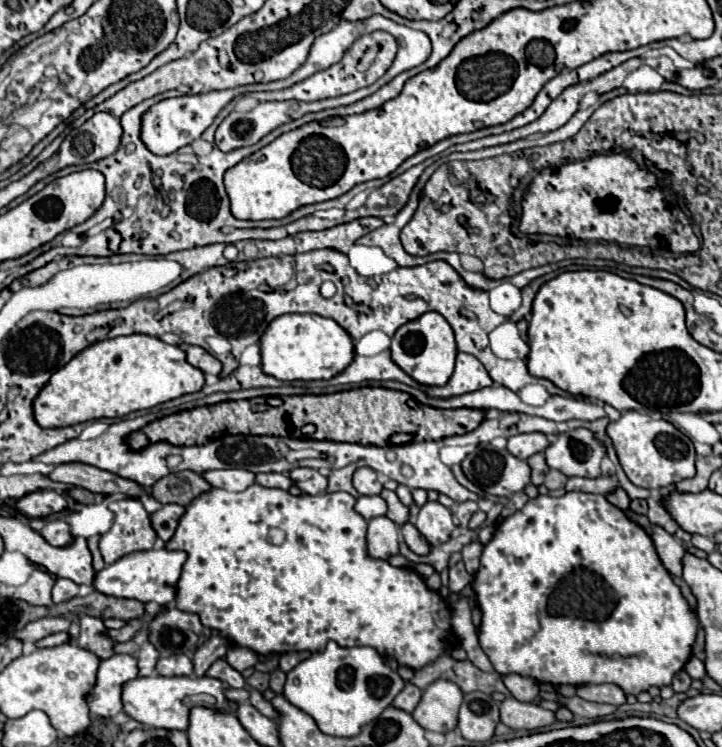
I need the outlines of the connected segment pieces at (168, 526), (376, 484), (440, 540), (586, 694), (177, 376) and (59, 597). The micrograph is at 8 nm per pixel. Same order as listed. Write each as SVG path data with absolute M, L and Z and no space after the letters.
M163 504L161 510L151 514L151 526L163 542L167 542L173 536L177 528L177 520L183 516L183 512L185 508L179 504Z
M357 468L353 474L353 486L359 494L373 496L383 490L381 482L377 480L377 472L373 468Z
M425 502L419 510L415 526L431 546L445 544L449 540L451 532L455 530L451 510L447 510L439 502Z
M581 684L577 686L577 694L589 702L625 704L625 692L617 684Z
M129 334L117 336L109 340L95 342L75 354L63 368L53 372L49 382L39 390L37 398L33 400L33 416L41 428L59 428L59 426L73 426L87 420L97 418L123 418L135 410L147 410L161 402L179 398L183 394L199 392L203 388L203 372L199 368L187 364L183 350L179 346L171 346L161 342L159 338L147 334Z
M57 578L55 586L53 586L53 602L59 604L59 602L67 602L71 598L75 598L79 592L79 586L73 582L73 580L67 580L67 578Z

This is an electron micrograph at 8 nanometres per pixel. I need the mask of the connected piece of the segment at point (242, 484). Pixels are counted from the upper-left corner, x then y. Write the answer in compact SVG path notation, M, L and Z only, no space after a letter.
M229 468L229 470L207 470L201 474L211 486L241 492L243 488L251 486L255 482L255 474L247 472L243 468Z

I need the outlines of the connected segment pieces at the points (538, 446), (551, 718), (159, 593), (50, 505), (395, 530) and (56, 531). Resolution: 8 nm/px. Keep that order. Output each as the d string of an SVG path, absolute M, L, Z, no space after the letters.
M539 432L517 434L517 436L511 436L507 442L507 450L521 460L527 460L529 456L533 456L537 452L543 452L547 446L549 446L549 438Z
M513 696L501 702L501 722L513 730L539 730L555 722L555 714L551 710L541 708L539 704L519 702Z
M151 550L151 552L135 552L135 556L123 556L115 564L107 564L101 572L95 572L93 588L107 596L117 598L135 598L139 602L157 602L159 606L167 606L175 598L175 584L181 576L181 568L187 560L185 552L167 552Z
M37 490L15 500L15 510L25 514L27 518L43 518L47 514L53 514L65 508L67 508L67 500L55 490Z
M377 516L369 520L367 546L371 556L387 560L399 552L399 526L387 516Z
M53 520L53 522L47 522L39 534L51 544L51 546L63 546L63 544L69 544L71 542L71 532L67 528L67 524L63 524L61 520Z

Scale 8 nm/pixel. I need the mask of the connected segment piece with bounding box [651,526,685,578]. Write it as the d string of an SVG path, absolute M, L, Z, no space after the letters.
M655 526L653 528L653 544L657 548L657 554L663 562L663 566L673 574L673 576L681 576L681 558L683 558L683 552L685 552L685 546L681 540L677 540L673 534L665 532L663 528Z

